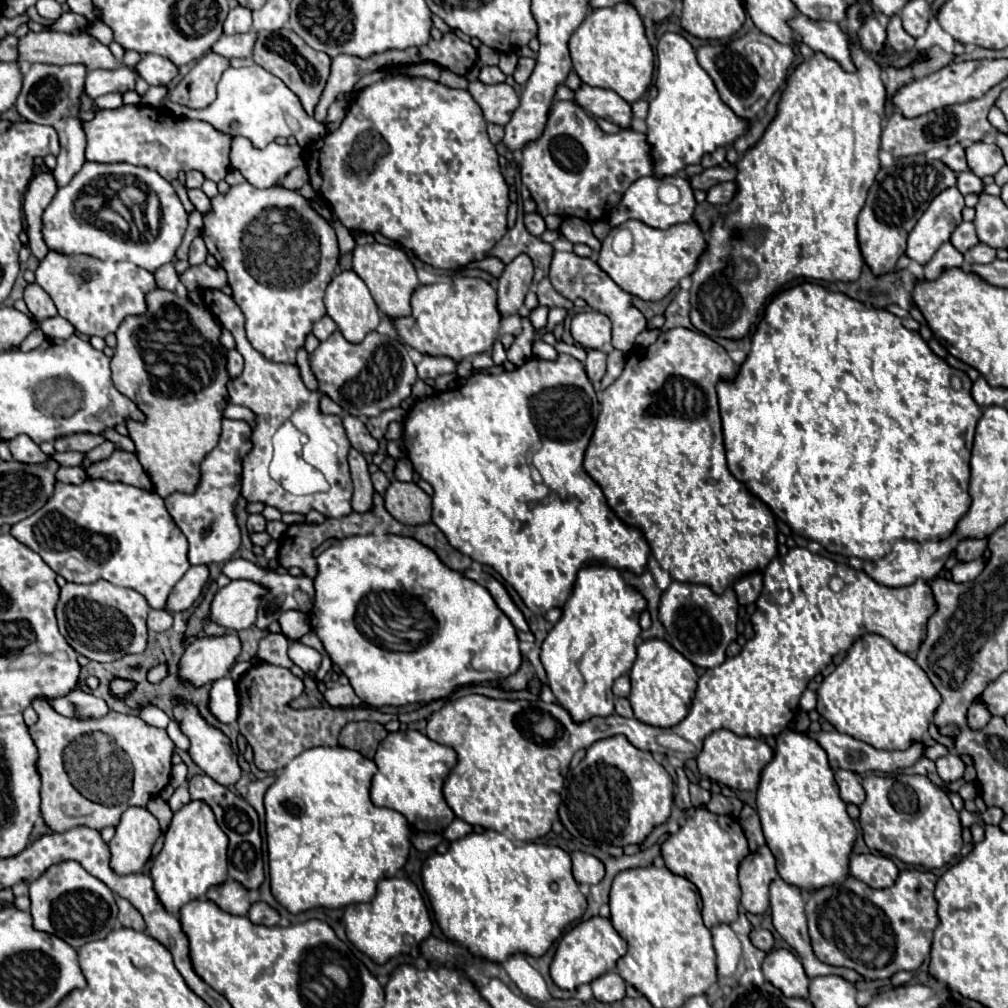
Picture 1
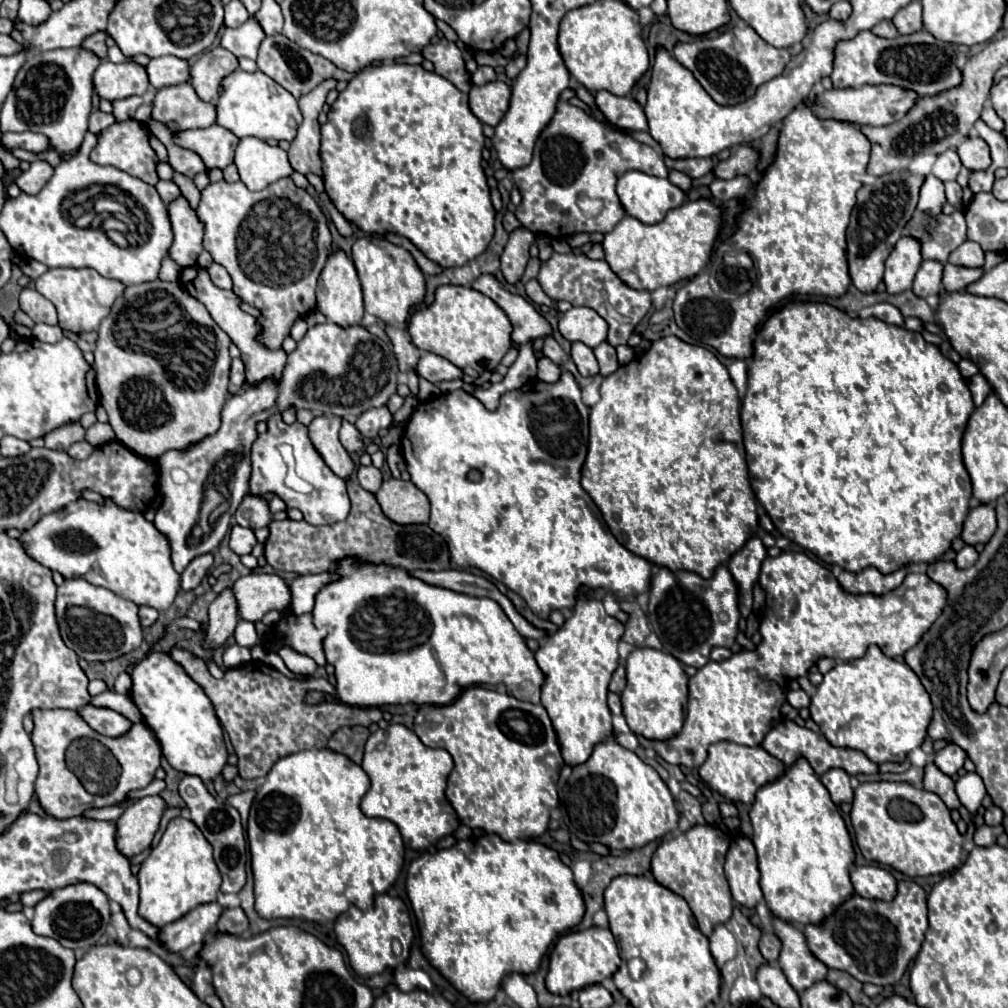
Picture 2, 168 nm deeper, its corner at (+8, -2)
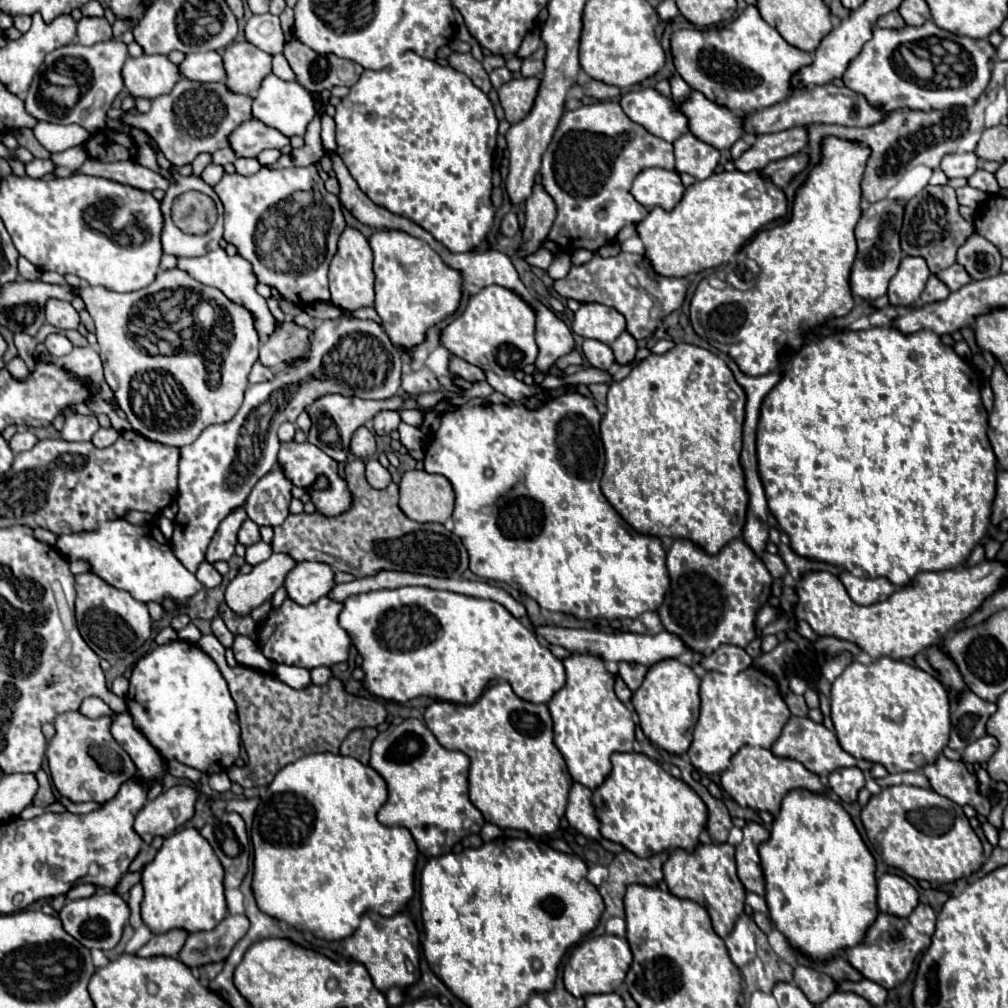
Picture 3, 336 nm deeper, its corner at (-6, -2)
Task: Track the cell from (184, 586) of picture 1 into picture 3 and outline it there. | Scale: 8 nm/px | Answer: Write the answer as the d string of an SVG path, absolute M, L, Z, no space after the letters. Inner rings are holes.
M238 509L238 513L230 513L230 517L222 521L222 525L218 527L218 533L214 535L214 541L210 543L210 549L206 551L206 561L210 565L218 561L230 561L230 557L234 555L234 547L238 543L236 537L244 519L246 519L246 511Z

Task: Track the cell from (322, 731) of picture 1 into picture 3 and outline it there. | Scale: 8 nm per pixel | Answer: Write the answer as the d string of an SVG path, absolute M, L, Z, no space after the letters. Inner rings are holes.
M202 635L198 647L218 665L220 673L228 683L230 695L238 707L242 743L248 753L246 767L250 771L248 773L250 777L238 777L232 781L238 781L242 787L270 785L284 765L298 761L302 755L320 751L338 753L340 743L352 729L378 727L380 723L386 721L388 713L380 701L346 693L336 677L332 677L326 685L312 683L304 689L292 689L280 679L276 679L272 673L254 671L242 665L236 665L234 669L228 667L224 659L226 649L214 635ZM332 683L334 683L334 705L332 705Z

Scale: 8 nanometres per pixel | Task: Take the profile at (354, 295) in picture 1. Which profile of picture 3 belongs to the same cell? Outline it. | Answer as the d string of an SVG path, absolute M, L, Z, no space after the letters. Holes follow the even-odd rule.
M346 227L338 241L338 251L330 263L330 293L332 303L346 311L356 311L360 307L372 307L374 305L374 271L372 271L372 249L366 241L366 237Z

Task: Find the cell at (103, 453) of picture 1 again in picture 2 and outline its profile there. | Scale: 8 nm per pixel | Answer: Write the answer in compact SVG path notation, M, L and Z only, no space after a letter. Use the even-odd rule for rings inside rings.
M96 421L92 427L86 429L86 439L88 439L92 445L96 445L96 447L112 441L114 437L116 437L116 435L114 435L114 431L112 431L112 427L110 427L108 423L98 423L98 421Z

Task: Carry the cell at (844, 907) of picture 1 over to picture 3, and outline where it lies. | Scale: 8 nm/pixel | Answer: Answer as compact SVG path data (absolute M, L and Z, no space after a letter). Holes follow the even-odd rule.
M918 903L916 909L908 917L894 917L886 913L878 913L874 923L868 927L862 943L856 947L844 949L846 961L858 969L866 979L892 989L904 983L914 969L914 961L918 953L930 947L930 939L934 935L934 923L936 923L936 913L930 905Z

